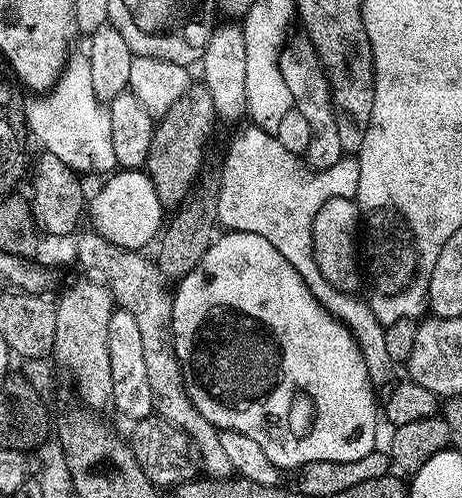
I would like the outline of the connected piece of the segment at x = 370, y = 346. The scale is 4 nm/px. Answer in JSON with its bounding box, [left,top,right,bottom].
[218,124,393,387]

